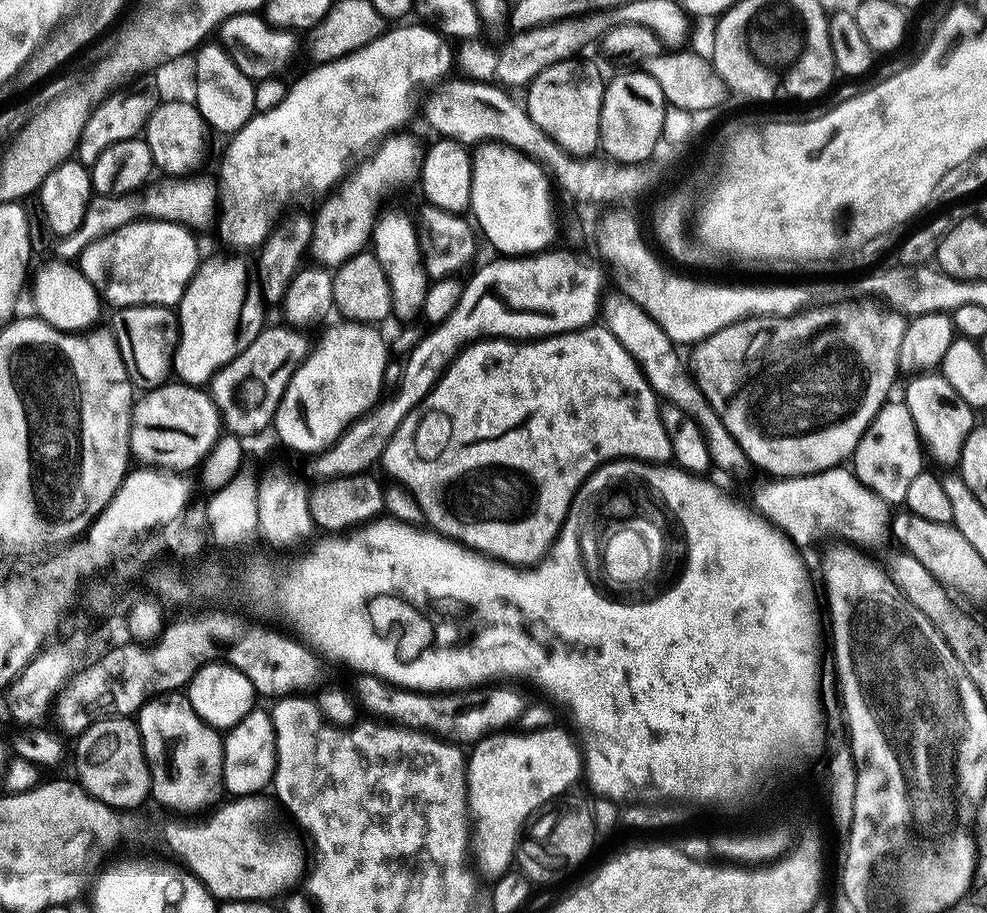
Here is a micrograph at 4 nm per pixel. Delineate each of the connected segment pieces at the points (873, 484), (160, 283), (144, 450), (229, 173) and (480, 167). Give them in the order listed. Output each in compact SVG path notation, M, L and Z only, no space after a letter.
M889 402L872 419L850 457L850 468L857 479L891 506L904 504L906 490L918 474L925 471L926 452L914 426L910 410L902 402Z
M141 218L133 220L121 228L115 228L104 236L91 240L78 254L80 273L91 282L105 301L116 304L117 309L127 308L129 304L179 305L182 294L196 273L202 253L196 249L196 240L189 229L181 224L171 224L169 220Z
M165 382L147 389L144 397L137 399L132 405L132 421L130 422L130 452L141 460L144 466L157 470L171 470L176 474L184 474L187 468L194 469L201 463L211 447L222 435L220 411L211 395L203 387L183 382Z
M409 22L401 23L399 26L392 26L389 27L385 32L381 34L378 38L370 41L366 46L360 47L356 51L352 51L348 55L344 55L340 59L331 60L329 63L324 64L317 64L313 65L312 67L309 67L309 71L302 75L295 83L292 82L287 90L287 94L281 98L281 100L278 102L278 105L272 107L270 110L266 112L256 112L253 113L251 119L248 120L246 126L242 127L237 131L236 133L233 133L231 135L231 140L226 148L226 152L224 154L224 160L220 164L220 176L218 175L218 192L220 195L220 211L218 214L218 219L216 223L216 231L218 230L218 234L222 241L232 245L232 246L253 246L253 248L259 247L261 244L264 243L265 238L268 236L269 232L271 231L274 219L272 220L272 216L277 212L278 206L282 205L284 202L288 201L292 195L302 192L304 190L310 190L312 192L320 192L319 194L325 193L326 191L329 191L342 177L345 173L345 170L347 169L346 162L348 158L356 151L364 149L369 143L369 146L372 143L375 143L376 141L379 141L380 139L383 139L384 136L386 136L388 133L391 133L392 131L395 131L396 128L400 125L402 125L410 116L410 112L412 110L412 92L414 90L414 86L418 86L420 84L428 84L431 85L432 83L435 83L436 81L439 81L446 73L444 73L447 69L450 70L452 63L453 63L453 55L451 47L447 46L446 43L448 43L445 40L445 37L441 35L440 32L437 31L435 27L432 26L425 26L423 23L420 22L413 22L414 24L408 24Z
M499 142L481 143L475 151L470 156L470 216L479 235L483 239L485 236L500 251L497 253L508 258L545 251L551 245L548 243L552 235L557 235L558 224L554 216L552 220L552 198L541 165Z

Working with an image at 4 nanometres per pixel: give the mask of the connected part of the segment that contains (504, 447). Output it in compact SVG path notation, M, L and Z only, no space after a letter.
M606 327L575 328L573 332L559 332L557 336L532 338L527 342L513 342L508 338L485 338L469 344L463 352L457 354L436 385L424 395L424 400L406 414L405 420L384 448L382 465L384 464L385 470L392 475L391 479L395 483L407 488L409 494L418 502L425 521L441 536L456 540L467 548L473 548L478 553L487 554L506 564L532 566L543 559L556 541L560 527L568 520L568 511L573 500L580 489L585 487L587 480L584 479L599 464L604 464L607 460L619 461L621 458L645 462L672 460L672 447L670 438L666 438L666 428L662 426L660 406L661 401L656 391L649 386L643 370L636 365L636 359Z

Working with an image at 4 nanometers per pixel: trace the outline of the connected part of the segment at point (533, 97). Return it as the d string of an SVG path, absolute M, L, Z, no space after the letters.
M584 58L563 60L554 66L546 66L546 70L542 70L542 74L538 74L531 84L527 85L526 107L533 122L562 150L577 158L588 158L595 153L592 151L600 148L600 115L602 114L606 76L600 73L598 65L580 59Z

